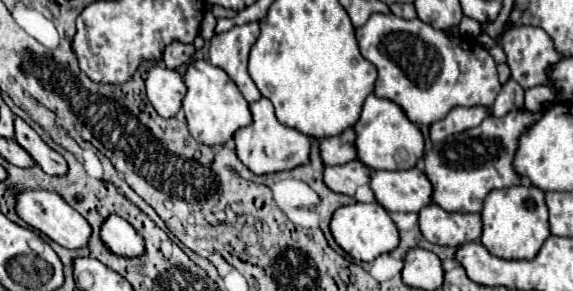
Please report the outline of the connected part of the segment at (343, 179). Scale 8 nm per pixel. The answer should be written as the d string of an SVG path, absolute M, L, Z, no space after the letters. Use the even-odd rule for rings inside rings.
M349 161L345 165L325 167L323 171L323 183L335 193L343 195L355 195L355 189L369 183L371 169L361 165L361 161Z

